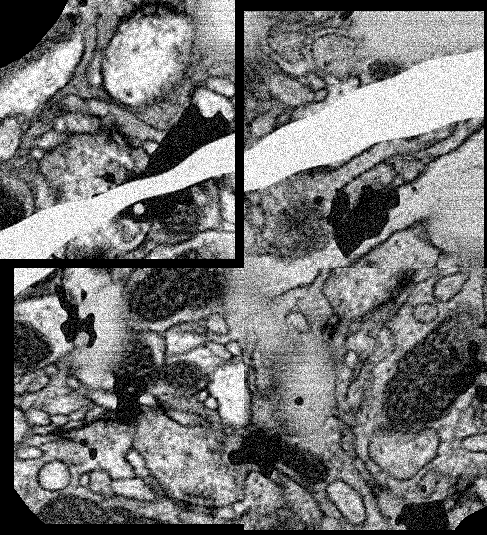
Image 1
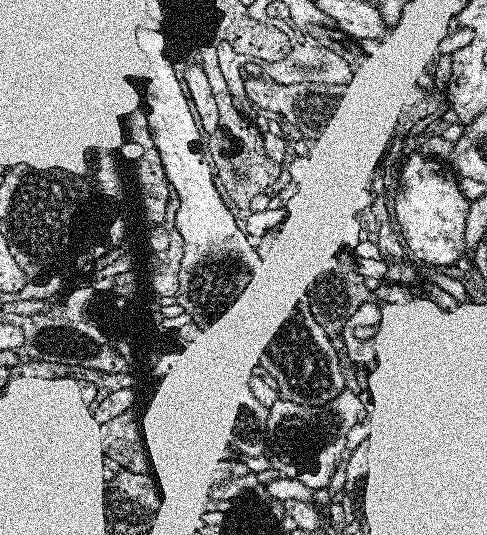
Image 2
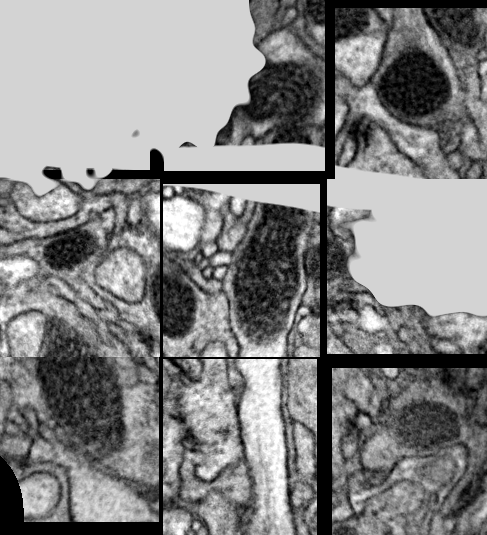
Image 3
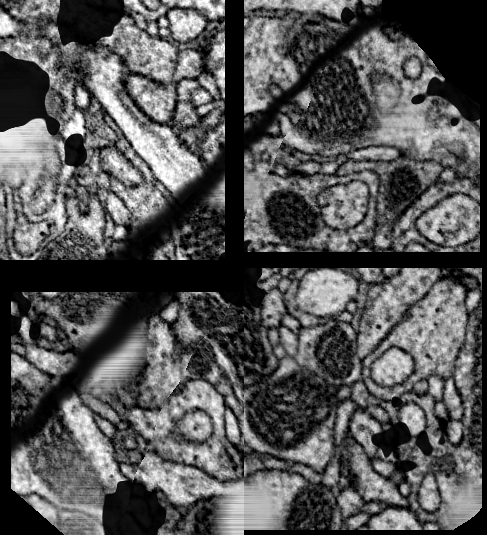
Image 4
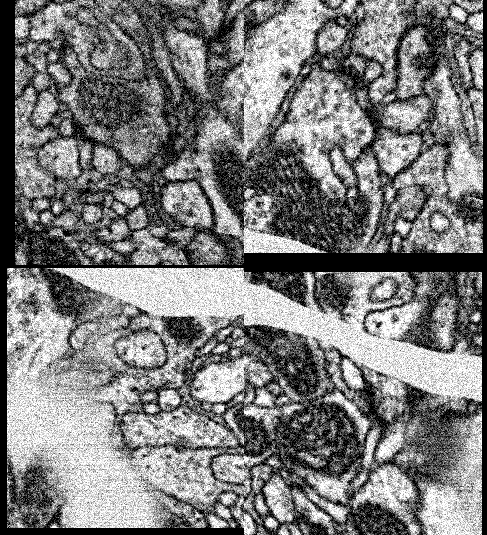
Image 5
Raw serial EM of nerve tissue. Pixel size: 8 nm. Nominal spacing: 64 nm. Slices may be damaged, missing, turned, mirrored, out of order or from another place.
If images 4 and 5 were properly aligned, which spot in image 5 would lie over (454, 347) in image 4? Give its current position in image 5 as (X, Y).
(176, 492)

